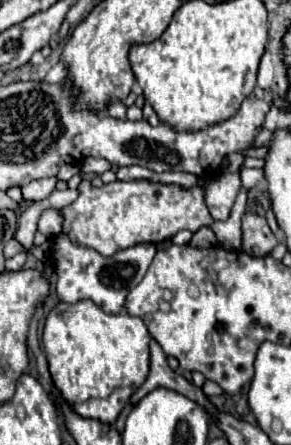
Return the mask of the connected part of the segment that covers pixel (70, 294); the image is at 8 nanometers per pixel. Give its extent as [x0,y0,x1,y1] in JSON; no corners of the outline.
[52,234,156,314]

